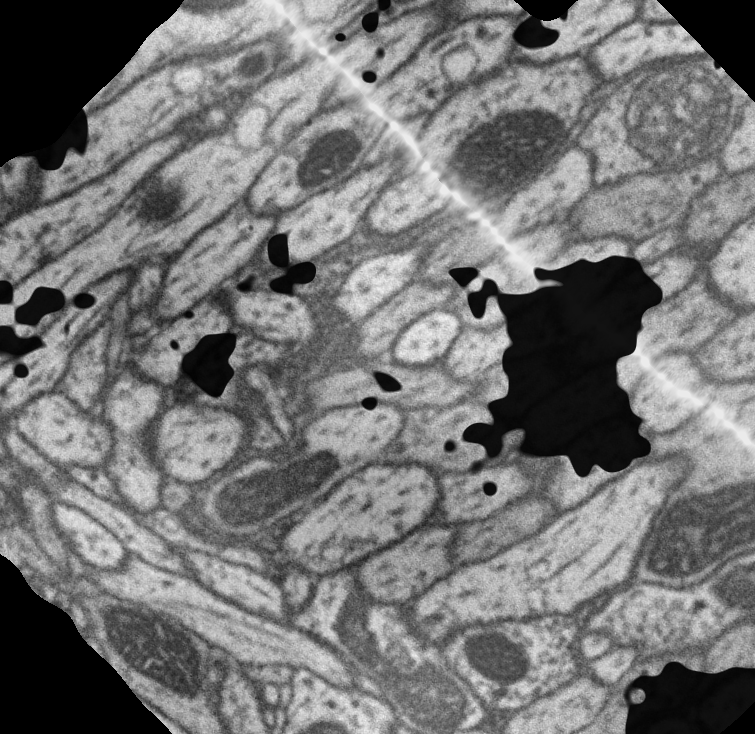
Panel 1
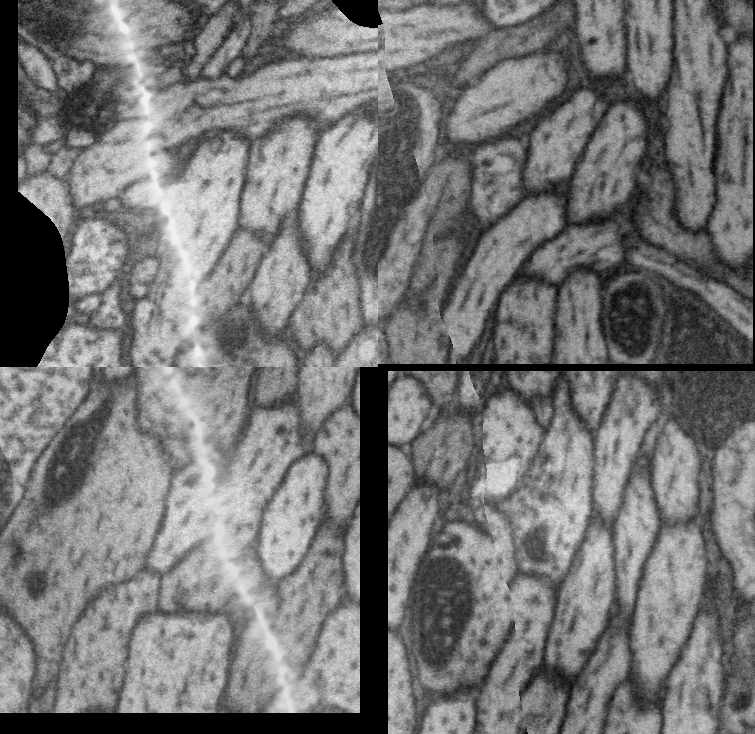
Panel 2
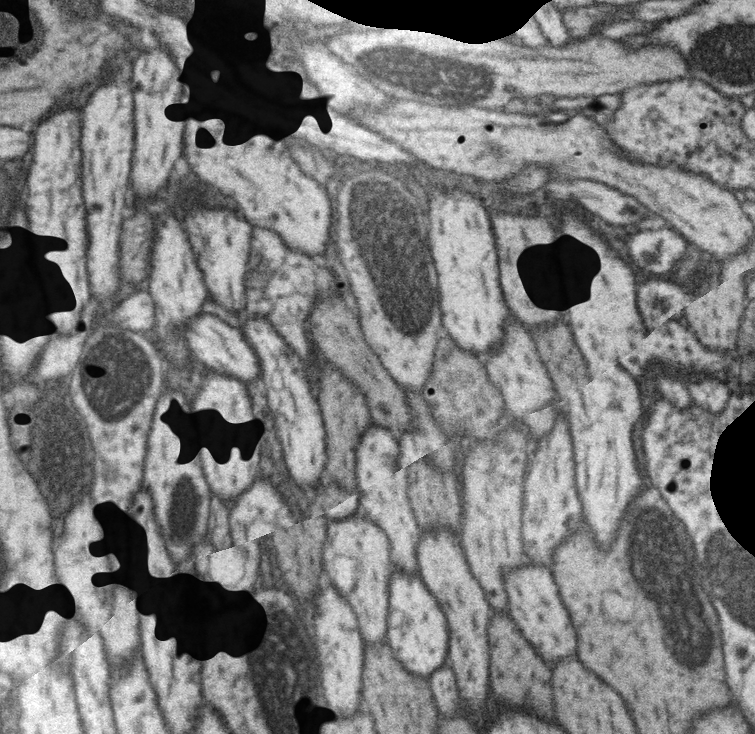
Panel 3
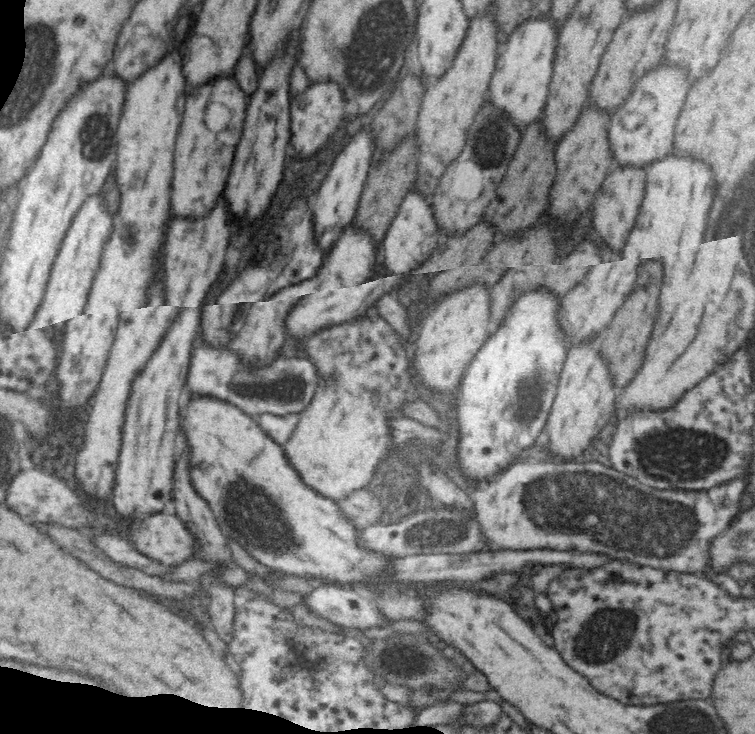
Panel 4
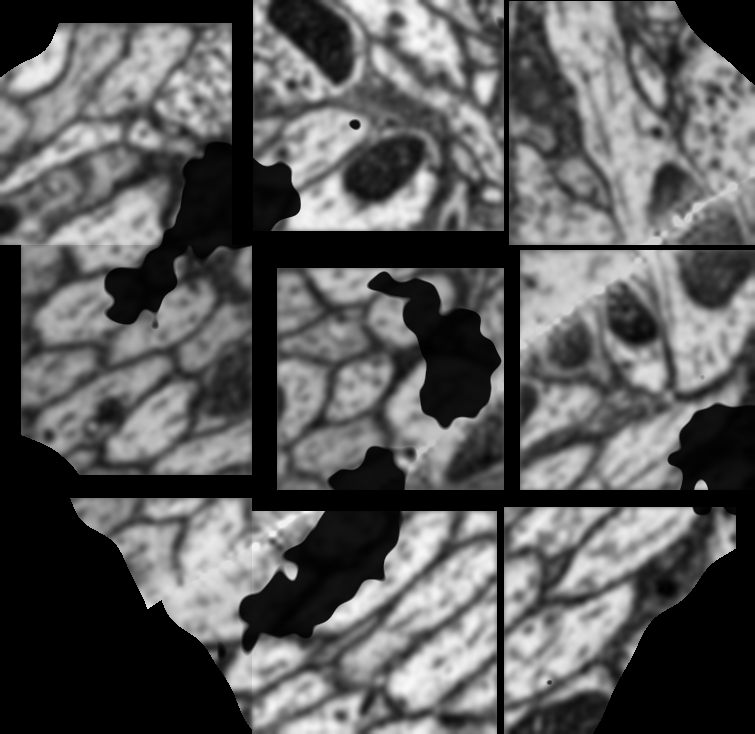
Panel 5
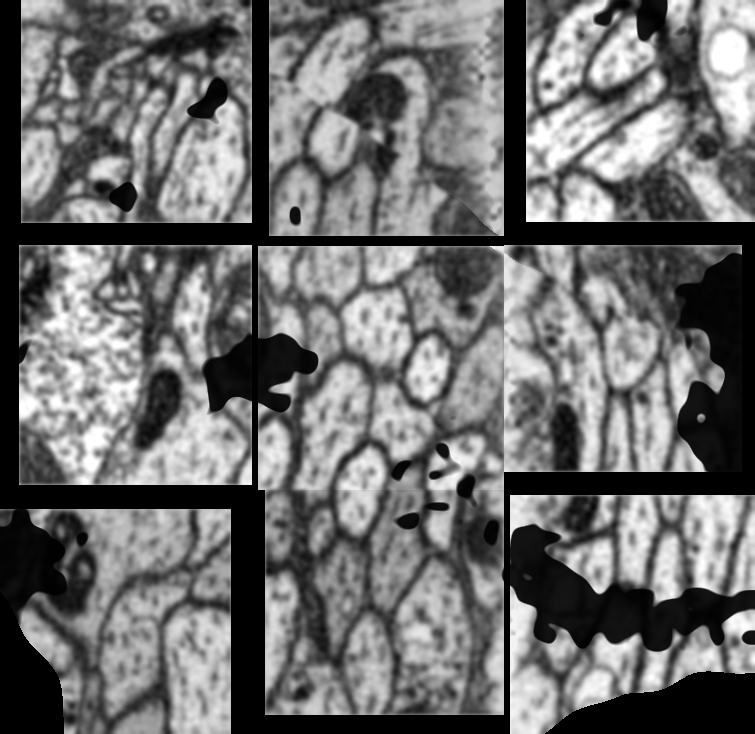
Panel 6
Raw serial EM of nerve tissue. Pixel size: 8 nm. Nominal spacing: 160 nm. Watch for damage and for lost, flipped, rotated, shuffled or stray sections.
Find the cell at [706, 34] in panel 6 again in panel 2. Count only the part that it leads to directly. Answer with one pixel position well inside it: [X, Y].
[746, 193]

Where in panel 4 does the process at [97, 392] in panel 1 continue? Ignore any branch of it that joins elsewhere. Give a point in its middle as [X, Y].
[193, 509]

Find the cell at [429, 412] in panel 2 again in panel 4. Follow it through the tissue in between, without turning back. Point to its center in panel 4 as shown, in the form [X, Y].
[412, 234]

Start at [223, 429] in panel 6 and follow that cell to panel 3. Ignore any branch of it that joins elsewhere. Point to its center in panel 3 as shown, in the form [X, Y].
[641, 619]

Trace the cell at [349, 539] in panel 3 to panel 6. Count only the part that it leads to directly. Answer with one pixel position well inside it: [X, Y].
[403, 427]

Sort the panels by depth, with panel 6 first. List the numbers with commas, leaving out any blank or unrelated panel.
6, 2, 3, 1, 4, 5

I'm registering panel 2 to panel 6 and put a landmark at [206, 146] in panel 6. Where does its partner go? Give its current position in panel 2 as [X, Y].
[209, 160]

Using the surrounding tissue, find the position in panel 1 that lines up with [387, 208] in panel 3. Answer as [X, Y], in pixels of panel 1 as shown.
[224, 521]

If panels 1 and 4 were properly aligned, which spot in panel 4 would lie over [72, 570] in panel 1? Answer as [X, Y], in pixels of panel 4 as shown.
[297, 644]

